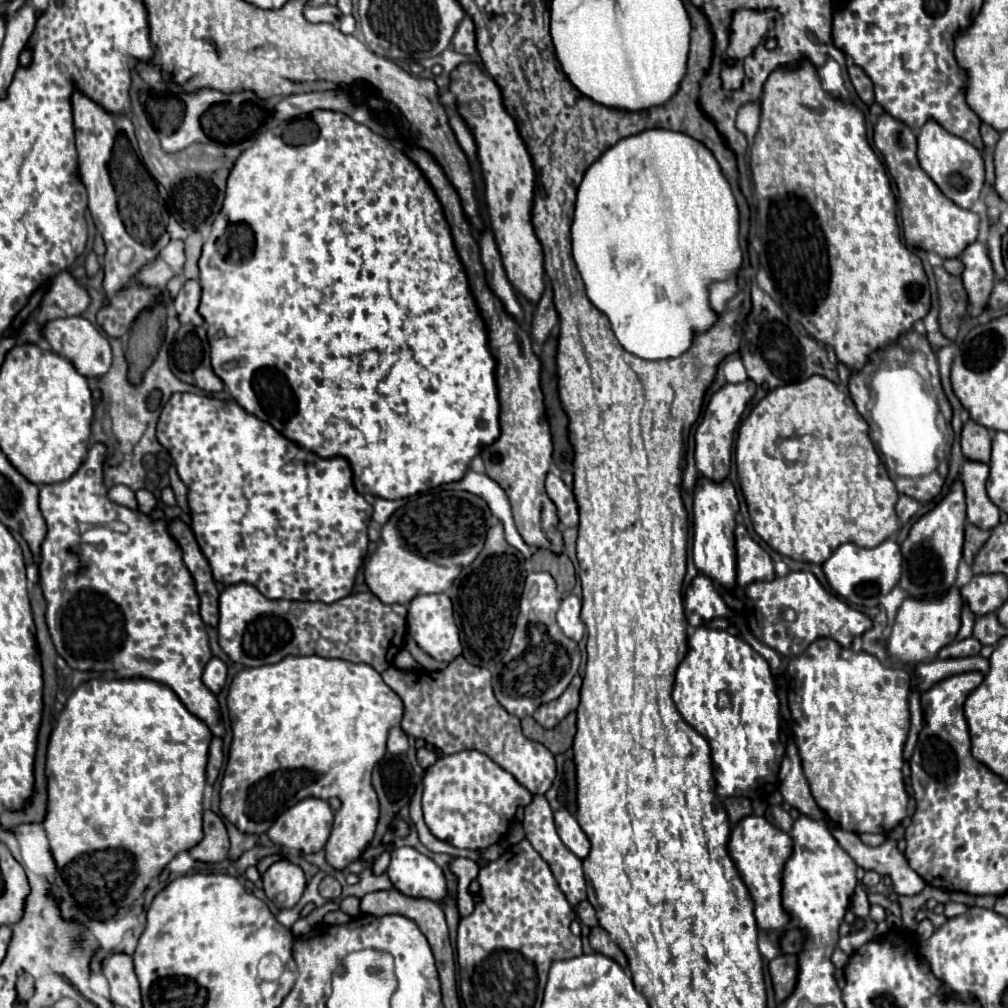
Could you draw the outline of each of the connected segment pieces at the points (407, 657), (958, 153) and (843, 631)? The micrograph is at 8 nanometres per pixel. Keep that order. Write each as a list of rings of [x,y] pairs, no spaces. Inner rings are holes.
[[[401,650],[401,652],[397,654],[397,658],[393,660],[393,666],[395,666],[395,668],[401,668],[401,670],[419,668],[419,664],[413,660],[413,656],[411,656],[407,650]]]
[[[929,120],[917,136],[917,158],[921,168],[939,186],[939,190],[957,206],[971,208],[973,202],[979,200],[979,194],[985,182],[985,168],[983,168],[983,158],[979,150],[973,148],[969,142],[949,134],[935,120]]]
[[[789,572],[787,576],[777,576],[771,582],[749,584],[745,588],[745,612],[755,638],[779,654],[783,650],[785,656],[803,654],[817,638],[833,638],[839,646],[849,648],[855,636],[861,636],[865,630],[869,630],[869,626],[873,626],[869,616],[829,594],[811,572]],[[783,606],[789,606],[797,612],[797,620],[793,624],[781,618]]]

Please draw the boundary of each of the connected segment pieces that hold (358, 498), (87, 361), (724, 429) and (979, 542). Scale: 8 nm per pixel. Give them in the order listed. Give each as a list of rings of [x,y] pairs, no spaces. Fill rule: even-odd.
[[[173,394],[169,398],[169,402],[165,404],[161,416],[159,416],[159,424],[157,424],[157,440],[163,448],[169,450],[177,472],[181,476],[181,480],[185,482],[185,486],[189,488],[189,508],[191,508],[191,528],[193,534],[201,546],[201,552],[205,554],[205,558],[211,564],[213,570],[213,578],[225,586],[231,584],[239,584],[239,582],[247,582],[253,584],[263,596],[271,598],[271,600],[309,600],[309,602],[337,602],[345,596],[349,596],[357,570],[361,568],[365,556],[367,556],[367,528],[369,528],[369,520],[373,514],[373,506],[353,488],[353,474],[351,474],[351,466],[345,458],[319,458],[313,452],[305,452],[303,448],[299,448],[295,442],[289,442],[283,434],[279,434],[273,426],[269,426],[267,422],[255,418],[253,414],[245,412],[235,400],[217,400],[217,398],[209,398],[203,394]]]
[[[71,316],[71,318],[57,318],[51,320],[45,328],[43,328],[43,336],[49,342],[51,350],[63,358],[67,358],[75,370],[79,374],[83,374],[89,380],[101,378],[103,374],[107,374],[109,366],[111,366],[111,346],[109,340],[83,316]]]
[[[745,380],[741,384],[725,384],[719,392],[713,394],[711,402],[707,404],[705,416],[695,432],[695,462],[703,478],[709,478],[713,482],[723,482],[729,476],[733,436],[741,420],[741,414],[745,412],[747,402],[753,398],[753,394],[755,394],[755,384],[751,380]]]
[[[967,524],[967,526],[965,526],[965,546],[963,546],[963,560],[965,560],[969,566],[973,564],[973,558],[975,558],[975,554],[981,550],[981,546],[987,542],[989,534],[991,534],[991,532],[987,532],[987,530],[981,530],[981,528],[973,526],[973,524]]]

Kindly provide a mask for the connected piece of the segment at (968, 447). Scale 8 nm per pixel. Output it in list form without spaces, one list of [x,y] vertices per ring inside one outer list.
[[[969,420],[961,432],[961,450],[967,460],[989,464],[989,456],[991,456],[989,430],[985,426],[979,426],[973,420]]]

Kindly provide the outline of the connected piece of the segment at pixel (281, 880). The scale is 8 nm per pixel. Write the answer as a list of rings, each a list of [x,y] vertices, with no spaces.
[[[289,860],[273,862],[261,878],[267,898],[279,908],[293,908],[305,890],[305,874],[301,866]]]

